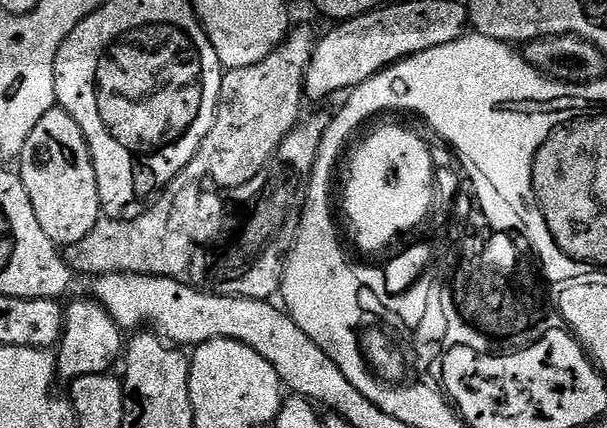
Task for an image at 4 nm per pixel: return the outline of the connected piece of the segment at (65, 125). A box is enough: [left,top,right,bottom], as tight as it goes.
[18,108,102,248]

